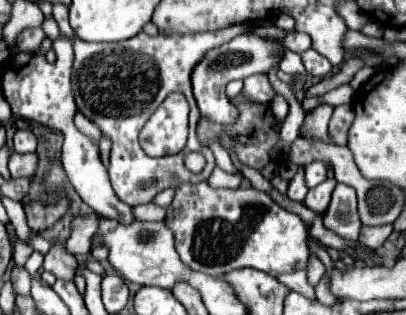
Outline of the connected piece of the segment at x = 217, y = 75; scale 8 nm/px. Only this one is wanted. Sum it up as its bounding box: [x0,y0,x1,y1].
[191,34,285,124]

